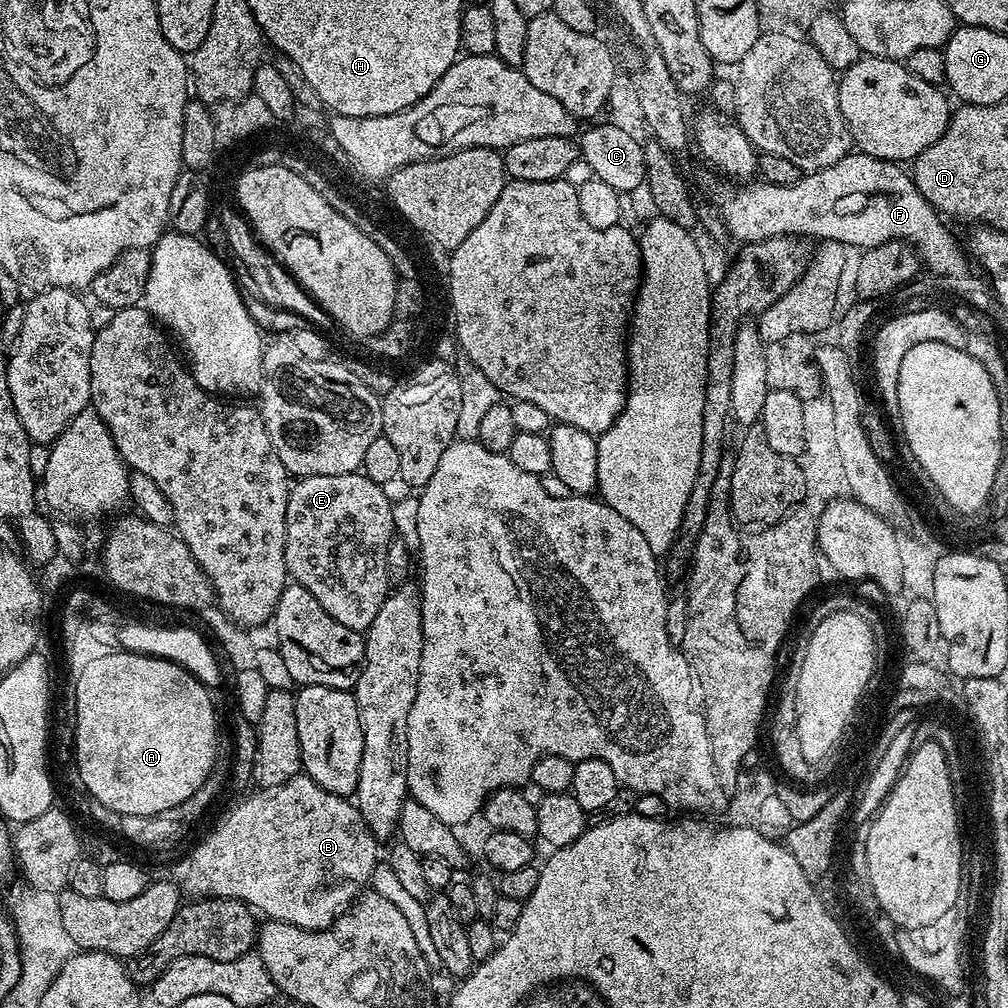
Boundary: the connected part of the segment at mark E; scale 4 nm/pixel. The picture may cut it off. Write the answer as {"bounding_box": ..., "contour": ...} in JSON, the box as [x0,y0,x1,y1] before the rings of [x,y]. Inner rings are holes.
{"bounding_box":[286,472,396,634],"contour":[[[360,472],[306,476],[297,479],[288,490],[286,506],[286,566],[289,577],[300,584],[330,614],[338,618],[342,626],[361,634],[367,633],[370,622],[382,610],[382,602],[388,596],[388,548],[394,539],[396,527],[392,517],[393,501],[381,485],[370,482]]]}

